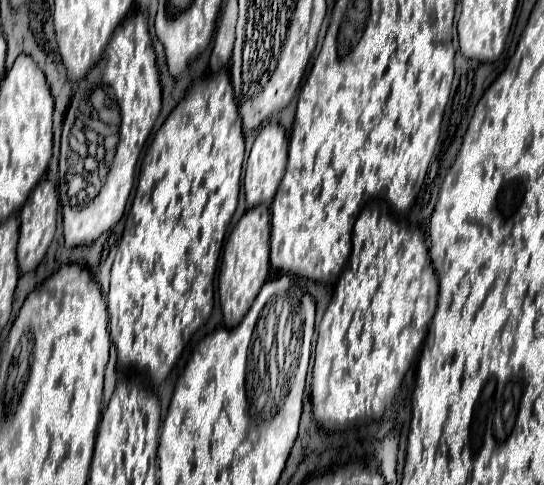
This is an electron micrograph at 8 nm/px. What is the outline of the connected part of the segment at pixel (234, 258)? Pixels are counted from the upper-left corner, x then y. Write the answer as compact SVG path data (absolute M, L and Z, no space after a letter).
M263 204L247 210L227 238L223 260L219 264L219 300L223 308L223 320L229 328L235 328L243 320L243 316L247 314L261 286L267 280L269 232L271 232L271 214L269 214L269 206Z

